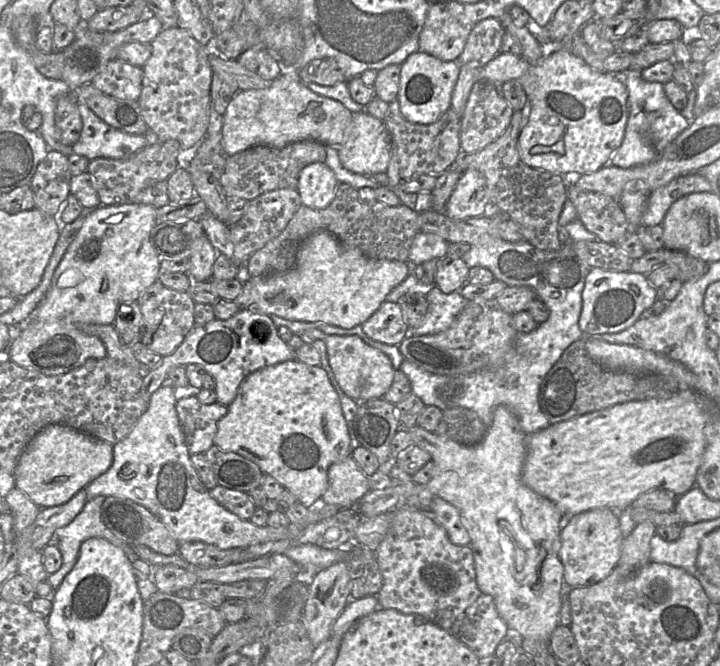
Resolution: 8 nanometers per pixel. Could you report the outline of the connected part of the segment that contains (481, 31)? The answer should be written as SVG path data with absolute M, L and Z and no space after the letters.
M496 18L479 21L472 27L464 50L455 62L467 68L482 68L500 53L504 32Z

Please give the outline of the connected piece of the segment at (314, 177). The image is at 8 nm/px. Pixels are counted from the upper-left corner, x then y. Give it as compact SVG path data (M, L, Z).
M316 162L300 171L296 190L303 206L319 210L331 204L337 183L334 172L325 163Z

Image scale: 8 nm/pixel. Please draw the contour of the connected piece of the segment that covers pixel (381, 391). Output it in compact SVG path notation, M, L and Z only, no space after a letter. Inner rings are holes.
M318 329L305 330L301 334L304 342L321 339L326 344L329 364L343 392L356 402L382 398L390 388L395 369L388 356L366 344L356 335L327 335Z

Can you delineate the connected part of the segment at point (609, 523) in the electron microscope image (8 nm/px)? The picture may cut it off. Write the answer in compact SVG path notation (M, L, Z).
M598 508L582 512L566 519L566 525L560 531L560 550L558 557L564 567L564 584L569 588L580 588L594 585L605 579L617 565L623 542L617 511L609 508Z

